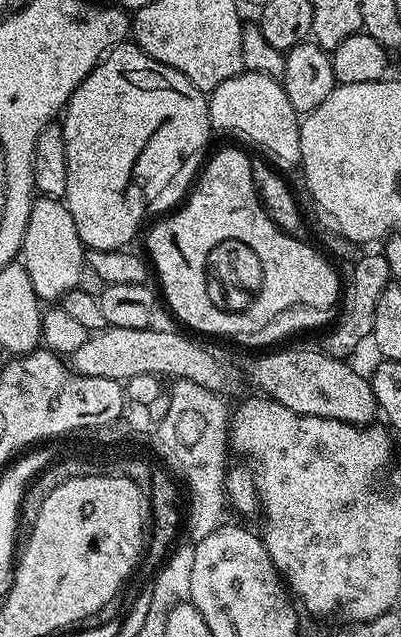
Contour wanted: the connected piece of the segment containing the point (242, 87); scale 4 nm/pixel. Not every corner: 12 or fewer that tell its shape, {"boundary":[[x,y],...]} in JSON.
{"boundary":[[242,71],[209,123],[300,166],[301,121],[278,78]]}

